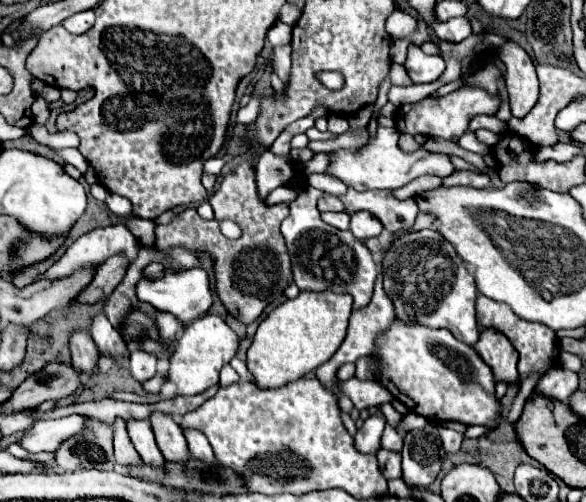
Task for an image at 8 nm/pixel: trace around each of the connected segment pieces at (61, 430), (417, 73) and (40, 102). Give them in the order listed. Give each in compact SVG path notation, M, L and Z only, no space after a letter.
M67 416L59 420L37 420L29 430L25 430L19 446L31 454L55 452L59 444L85 430L85 416Z
M411 46L405 70L415 84L435 82L445 72L445 60L441 56L427 56L421 48Z
M37 96L35 100L31 106L33 121L37 124L45 124L50 116L49 106L41 96Z

